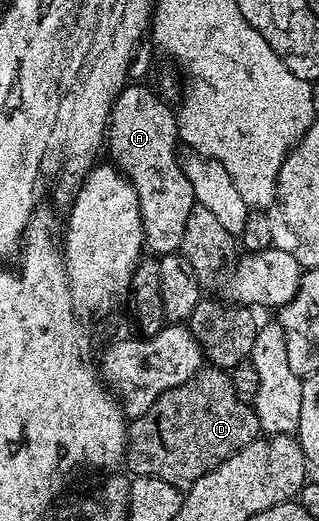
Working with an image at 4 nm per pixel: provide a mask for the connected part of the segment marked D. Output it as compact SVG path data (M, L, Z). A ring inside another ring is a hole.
M218 366L203 368L194 378L187 379L183 384L163 392L143 416L132 419L127 426L124 465L129 465L134 475L146 474L159 480L167 480L167 484L178 488L188 488L199 480L199 476L207 476L223 460L235 456L247 444L251 444L262 433L259 416L250 403L239 400L230 375Z

